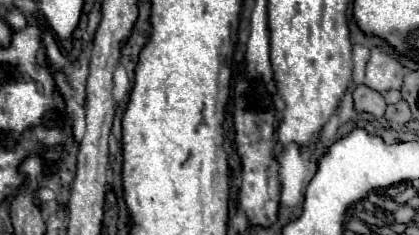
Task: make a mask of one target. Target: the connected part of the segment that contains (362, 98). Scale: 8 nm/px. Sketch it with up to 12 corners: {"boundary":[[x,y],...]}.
{"boundary":[[361,84],[353,90],[355,108],[377,118],[385,104],[381,92]]}

